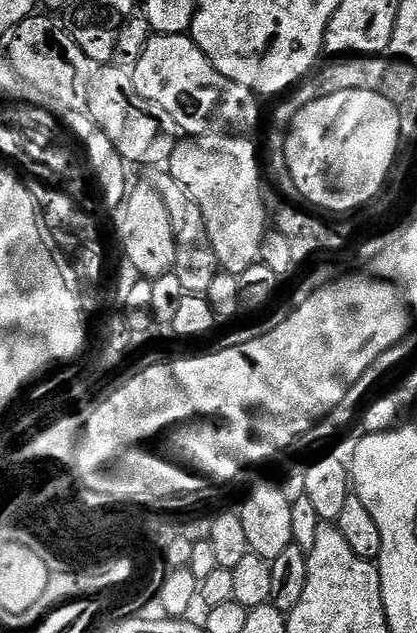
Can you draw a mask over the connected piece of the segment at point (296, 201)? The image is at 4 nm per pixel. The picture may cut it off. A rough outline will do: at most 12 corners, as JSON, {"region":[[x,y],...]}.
{"region":[[341,56],[310,73],[274,108],[263,146],[272,193],[302,209],[285,168],[285,132],[303,106],[361,90],[363,56]]}

